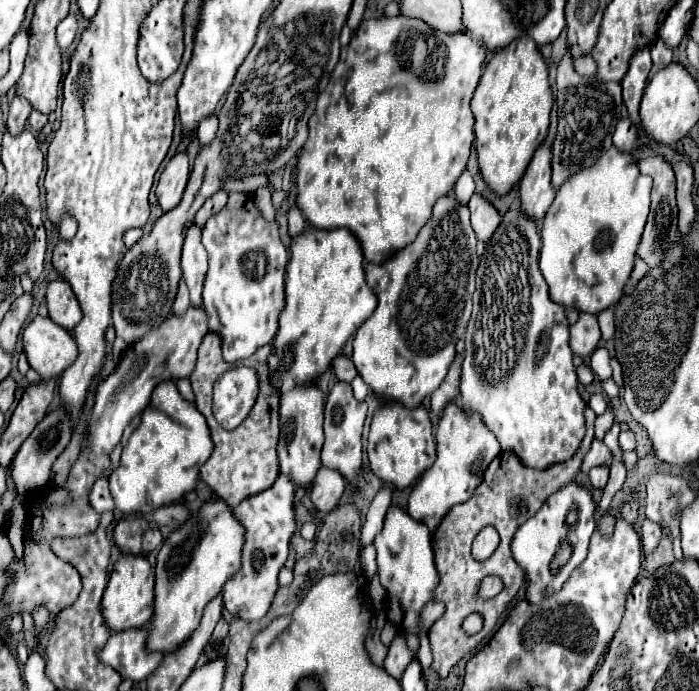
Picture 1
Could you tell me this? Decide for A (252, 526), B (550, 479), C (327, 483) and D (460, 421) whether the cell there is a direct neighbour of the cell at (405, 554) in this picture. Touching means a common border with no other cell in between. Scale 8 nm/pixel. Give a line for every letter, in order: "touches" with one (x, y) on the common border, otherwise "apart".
A: apart
B: touches (434, 566)
C: apart
D: touches (419, 521)

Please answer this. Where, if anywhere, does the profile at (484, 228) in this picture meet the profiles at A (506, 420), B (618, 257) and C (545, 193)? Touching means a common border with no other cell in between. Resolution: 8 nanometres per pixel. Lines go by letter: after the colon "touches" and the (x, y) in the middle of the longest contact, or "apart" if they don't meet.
A: touches (496, 229)
B: apart
C: apart

